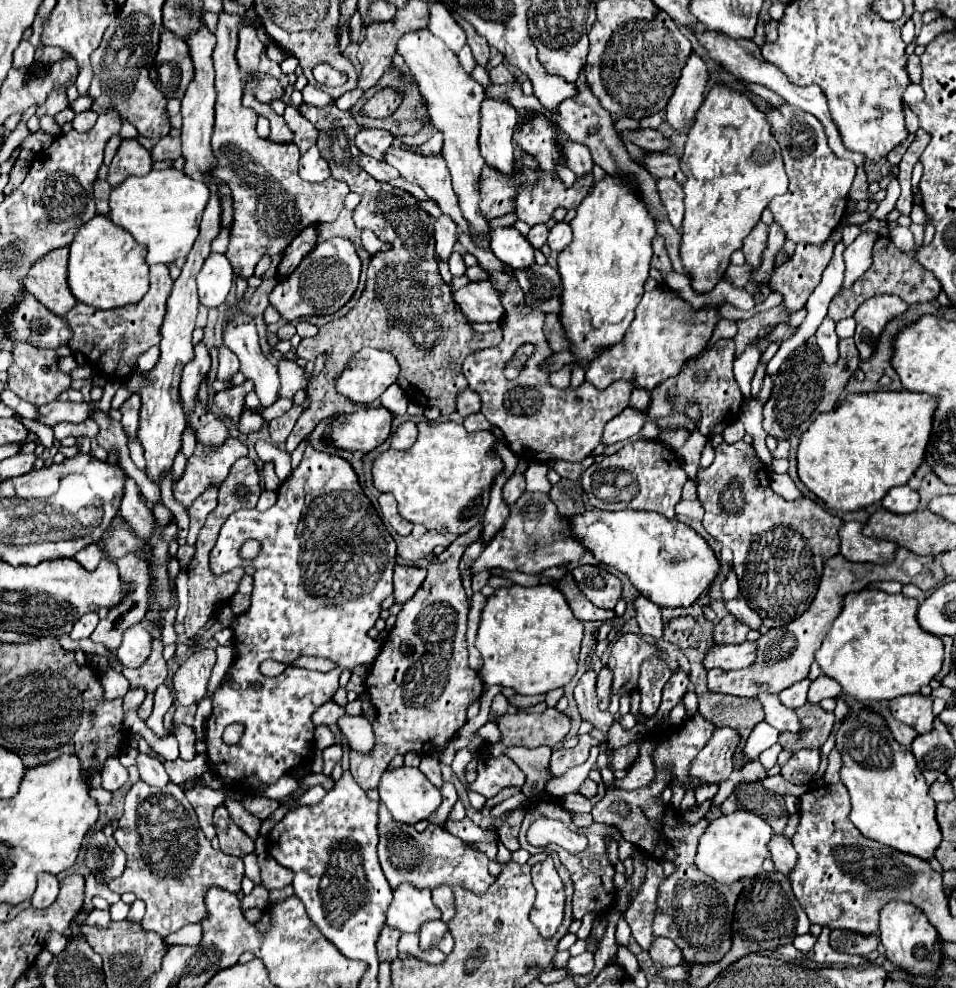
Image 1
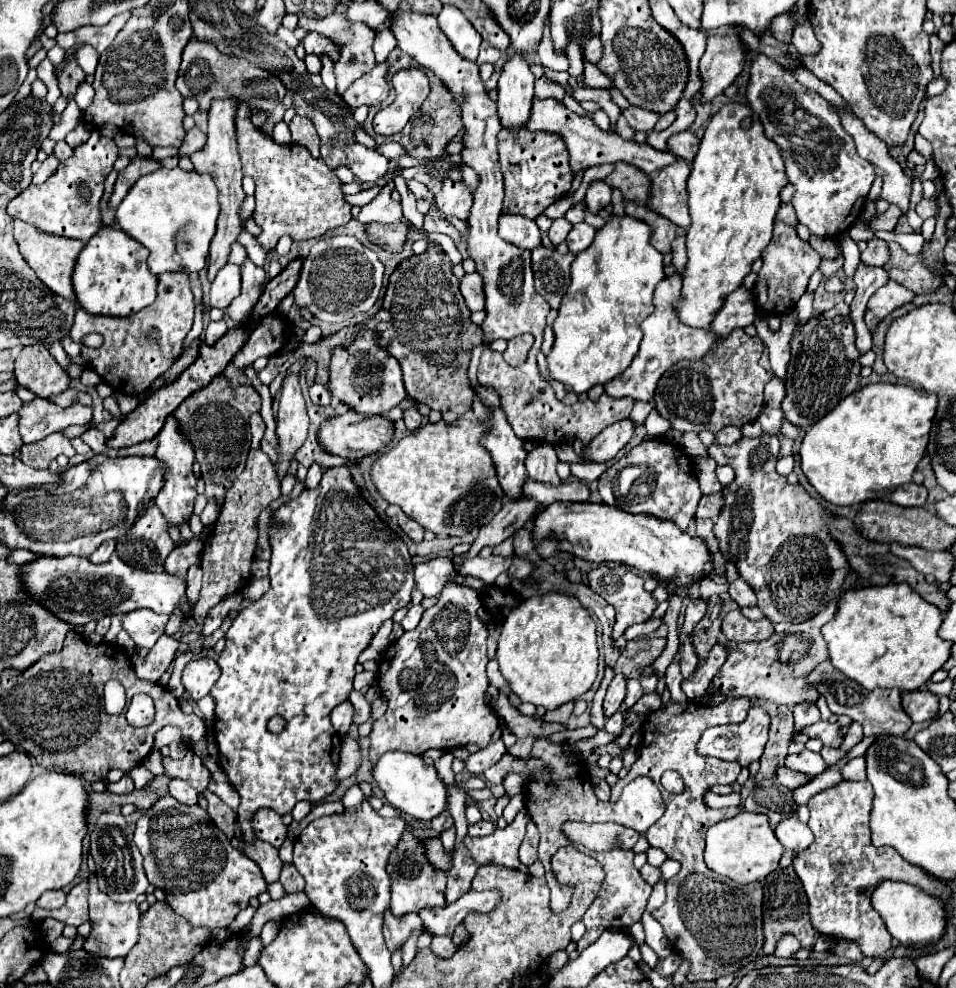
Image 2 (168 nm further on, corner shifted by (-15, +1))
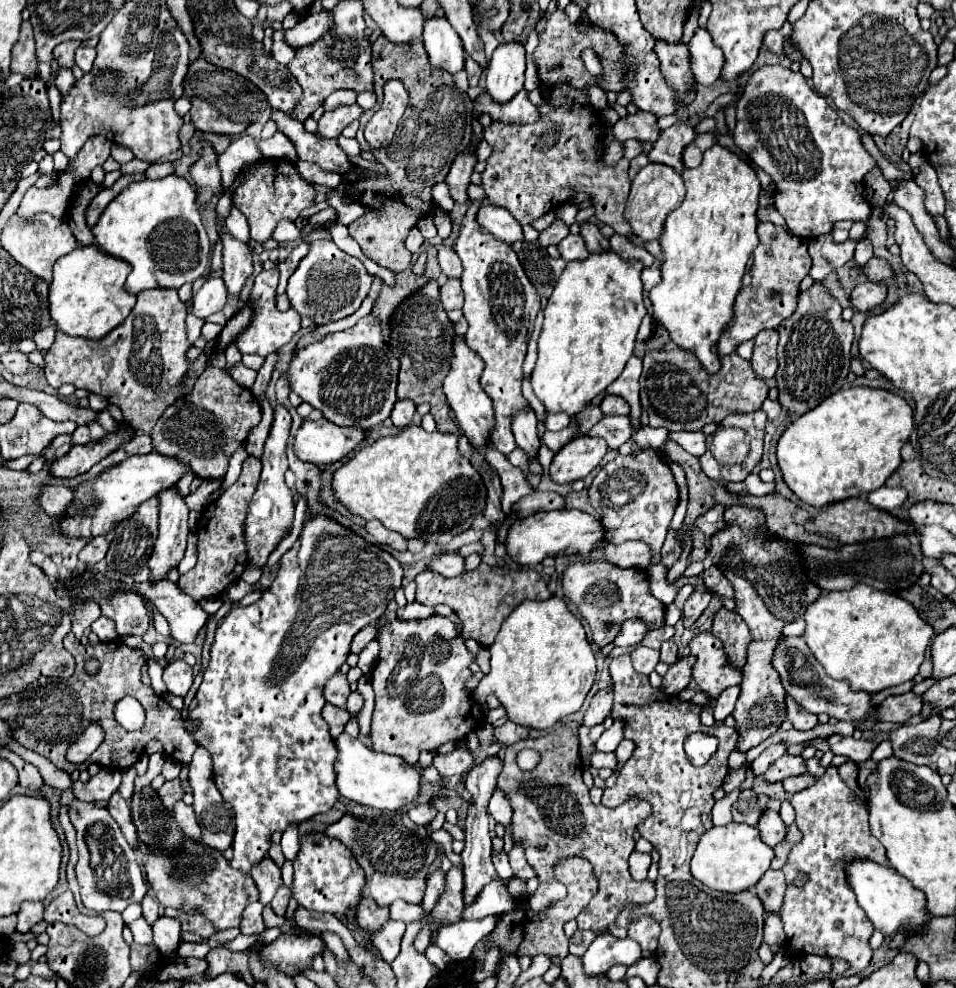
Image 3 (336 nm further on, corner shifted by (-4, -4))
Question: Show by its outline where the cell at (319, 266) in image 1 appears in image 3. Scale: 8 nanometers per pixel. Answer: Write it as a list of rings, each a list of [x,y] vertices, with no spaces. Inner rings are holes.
[[[315,240],[311,242],[309,254],[289,278],[287,296],[301,316],[309,316],[315,324],[327,324],[351,316],[369,294],[371,280],[373,276],[365,270],[361,260],[345,254],[331,240]]]

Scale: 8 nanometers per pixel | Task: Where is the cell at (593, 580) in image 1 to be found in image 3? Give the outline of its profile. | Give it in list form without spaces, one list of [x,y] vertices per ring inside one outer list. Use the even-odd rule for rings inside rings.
[[[579,560],[565,568],[563,592],[587,620],[593,632],[593,642],[599,648],[615,640],[615,636],[621,630],[621,624],[627,618],[643,620],[649,626],[649,630],[657,630],[665,624],[665,604],[651,594],[647,570],[641,568],[619,568],[601,560]],[[607,622],[613,622],[613,628],[607,630]]]

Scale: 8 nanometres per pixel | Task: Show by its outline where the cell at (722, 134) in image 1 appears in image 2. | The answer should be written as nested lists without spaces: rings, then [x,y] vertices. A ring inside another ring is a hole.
[[[726,103],[706,125],[700,149],[692,161],[692,173],[688,177],[688,205],[692,225],[686,231],[688,263],[682,275],[684,299],[676,303],[680,321],[690,327],[708,327],[712,315],[722,307],[724,299],[736,291],[744,277],[752,271],[752,263],[760,257],[762,249],[772,239],[772,223],[780,209],[780,191],[786,187],[788,175],[780,147],[766,137],[764,125],[742,103]]]

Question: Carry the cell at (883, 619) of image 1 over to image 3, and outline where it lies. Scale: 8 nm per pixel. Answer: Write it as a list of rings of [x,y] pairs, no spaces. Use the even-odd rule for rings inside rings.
[[[865,584],[841,592],[823,592],[807,606],[803,620],[807,624],[803,638],[825,672],[847,680],[853,690],[869,694],[913,680],[935,634],[917,616],[913,604],[897,594],[887,594]]]

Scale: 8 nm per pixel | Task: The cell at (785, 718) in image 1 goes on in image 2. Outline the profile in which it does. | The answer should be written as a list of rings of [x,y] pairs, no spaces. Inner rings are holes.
[[[818,721],[814,725],[808,725],[802,729],[804,735],[808,735],[810,739],[820,739],[824,745],[830,745],[830,747],[838,747],[842,743],[842,737],[838,735],[838,729],[840,725],[836,723],[826,723],[826,721]]]

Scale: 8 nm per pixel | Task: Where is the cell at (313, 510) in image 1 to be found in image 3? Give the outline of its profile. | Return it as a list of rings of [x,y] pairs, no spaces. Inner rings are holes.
[[[321,516],[311,518],[311,520],[305,522],[299,540],[295,542],[295,546],[287,554],[283,554],[279,564],[281,564],[281,568],[279,568],[279,574],[273,580],[271,588],[257,602],[253,602],[253,604],[249,604],[245,608],[243,606],[241,608],[233,608],[221,620],[221,624],[217,626],[215,640],[213,640],[211,650],[209,650],[211,658],[209,658],[209,664],[207,664],[207,668],[203,672],[203,682],[201,682],[201,686],[197,690],[197,696],[195,696],[197,704],[189,710],[189,714],[185,718],[185,730],[193,736],[195,744],[205,748],[205,750],[209,750],[209,754],[213,758],[215,786],[221,792],[223,800],[227,800],[231,804],[233,812],[235,812],[235,822],[237,822],[235,842],[233,842],[235,858],[231,860],[231,866],[241,870],[241,872],[245,872],[245,874],[249,874],[249,870],[267,856],[273,832],[285,832],[287,826],[301,824],[301,822],[313,818],[317,814],[323,814],[323,812],[331,810],[333,804],[337,802],[339,792],[337,792],[337,786],[335,786],[335,772],[333,772],[333,762],[337,758],[337,748],[335,748],[335,740],[329,734],[329,726],[327,726],[327,722],[321,716],[321,710],[325,706],[323,686],[325,686],[325,682],[333,674],[339,672],[341,664],[347,660],[353,636],[361,628],[377,622],[385,614],[387,604],[393,600],[393,596],[401,588],[401,580],[403,580],[403,568],[389,552],[385,552],[385,550],[365,542],[361,536],[357,536],[351,530],[339,526],[335,520],[321,518]],[[195,720],[199,720],[199,726],[193,726]]]

